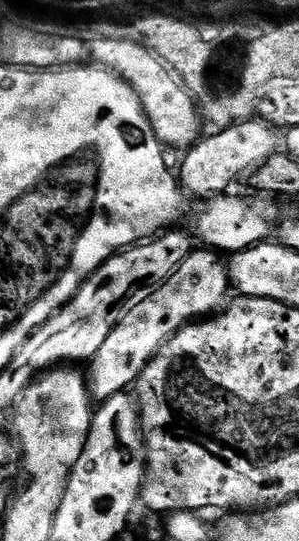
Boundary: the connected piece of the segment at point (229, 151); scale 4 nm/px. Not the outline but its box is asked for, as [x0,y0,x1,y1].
[180,119,280,201]

